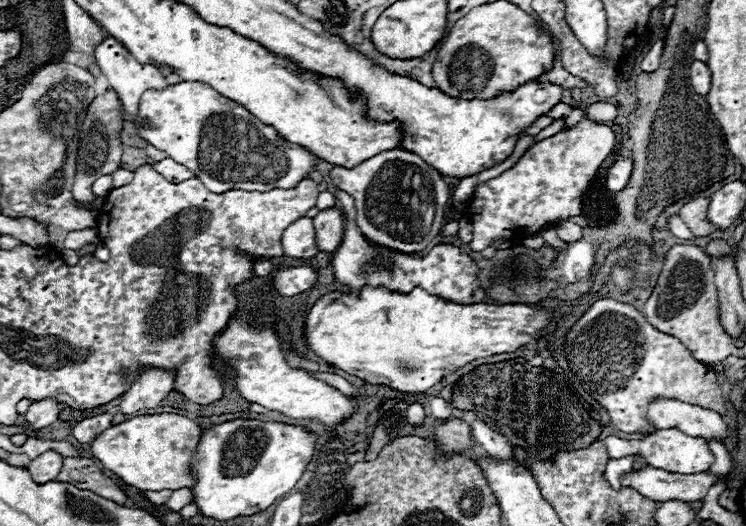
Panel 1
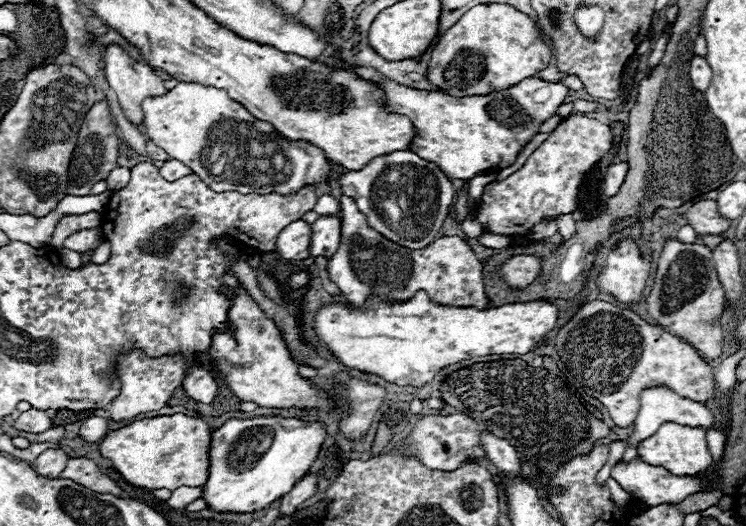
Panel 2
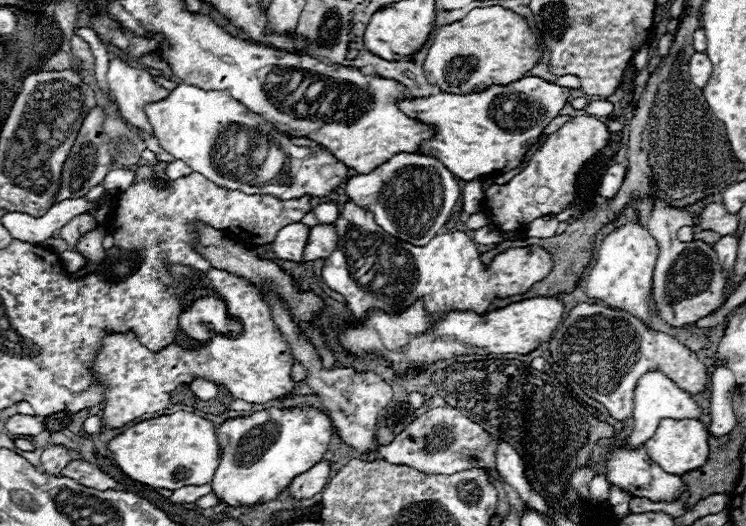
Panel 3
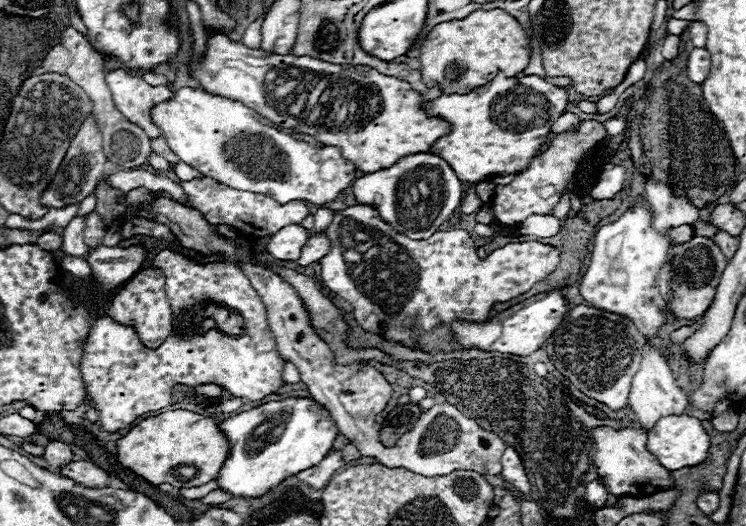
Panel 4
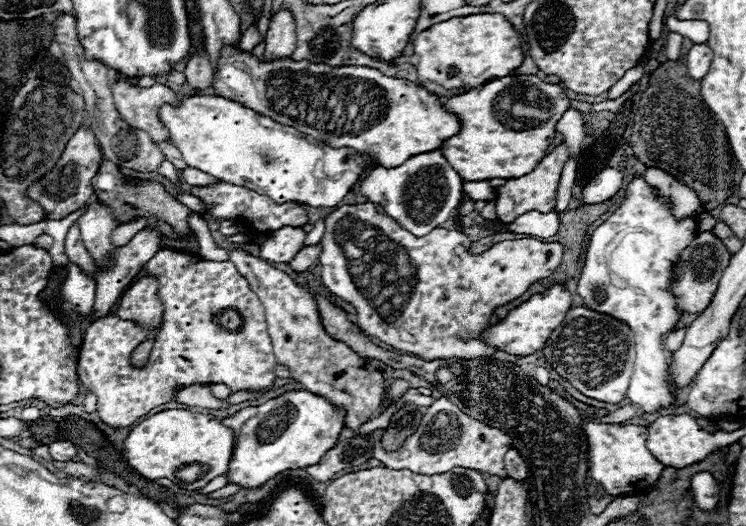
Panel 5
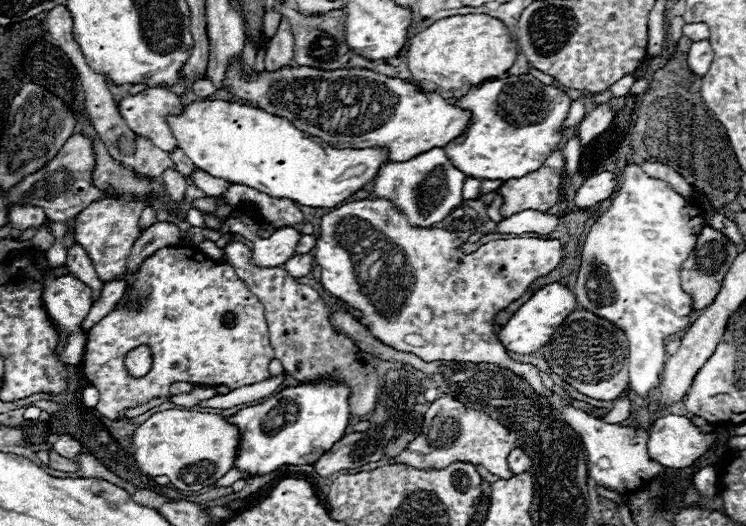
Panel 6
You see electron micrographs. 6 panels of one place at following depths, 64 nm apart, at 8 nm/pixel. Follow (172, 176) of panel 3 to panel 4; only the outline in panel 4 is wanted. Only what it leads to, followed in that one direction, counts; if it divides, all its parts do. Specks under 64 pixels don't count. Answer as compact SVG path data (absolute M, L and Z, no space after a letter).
M178 162L172 166L172 172L176 174L176 178L180 180L190 180L190 178L196 178L196 176L202 176L198 170L194 170L192 166L186 166L184 162Z

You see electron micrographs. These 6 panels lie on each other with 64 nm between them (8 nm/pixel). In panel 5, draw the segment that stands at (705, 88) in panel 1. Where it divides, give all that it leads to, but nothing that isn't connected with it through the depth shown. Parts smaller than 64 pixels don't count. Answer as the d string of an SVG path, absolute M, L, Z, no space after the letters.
M694 44L688 52L688 74L694 80L702 80L712 64L712 50L708 44Z

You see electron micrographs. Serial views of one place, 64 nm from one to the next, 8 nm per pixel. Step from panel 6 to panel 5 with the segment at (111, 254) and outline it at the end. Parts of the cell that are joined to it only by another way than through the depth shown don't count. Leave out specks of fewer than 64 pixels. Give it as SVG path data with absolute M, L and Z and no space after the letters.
M98 202L90 204L90 208L78 218L82 242L96 264L106 262L106 254L114 250L116 246L110 244L110 232L118 226L118 222L112 218L110 210Z

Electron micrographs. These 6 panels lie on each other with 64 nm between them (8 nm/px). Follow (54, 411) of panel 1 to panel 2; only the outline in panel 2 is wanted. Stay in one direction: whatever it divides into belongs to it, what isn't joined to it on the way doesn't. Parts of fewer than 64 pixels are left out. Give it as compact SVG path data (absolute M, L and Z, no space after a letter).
M30 408L28 412L22 412L18 420L14 422L16 430L26 430L26 432L44 432L46 428L52 426L52 412L50 410L38 410Z

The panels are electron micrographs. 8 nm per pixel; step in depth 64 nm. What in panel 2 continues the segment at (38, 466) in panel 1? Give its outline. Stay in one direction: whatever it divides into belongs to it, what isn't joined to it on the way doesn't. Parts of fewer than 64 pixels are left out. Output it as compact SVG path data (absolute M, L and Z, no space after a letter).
M50 448L50 450L44 450L36 462L32 464L34 472L38 476L44 476L44 478L58 478L58 474L64 470L66 466L66 452L64 450L56 450L56 448Z

